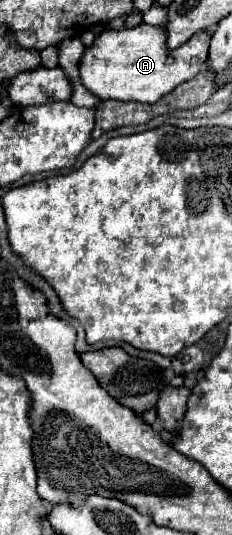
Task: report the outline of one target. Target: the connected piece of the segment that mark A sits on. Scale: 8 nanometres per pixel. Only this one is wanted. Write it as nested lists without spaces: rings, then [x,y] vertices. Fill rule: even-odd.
[[[140,23],[132,29],[108,29],[100,33],[90,47],[80,57],[80,81],[98,99],[118,99],[118,101],[138,101],[156,103],[170,87],[178,87],[186,79],[192,79],[202,69],[208,59],[210,33],[194,35],[178,51],[162,51],[162,27],[152,27]]]

